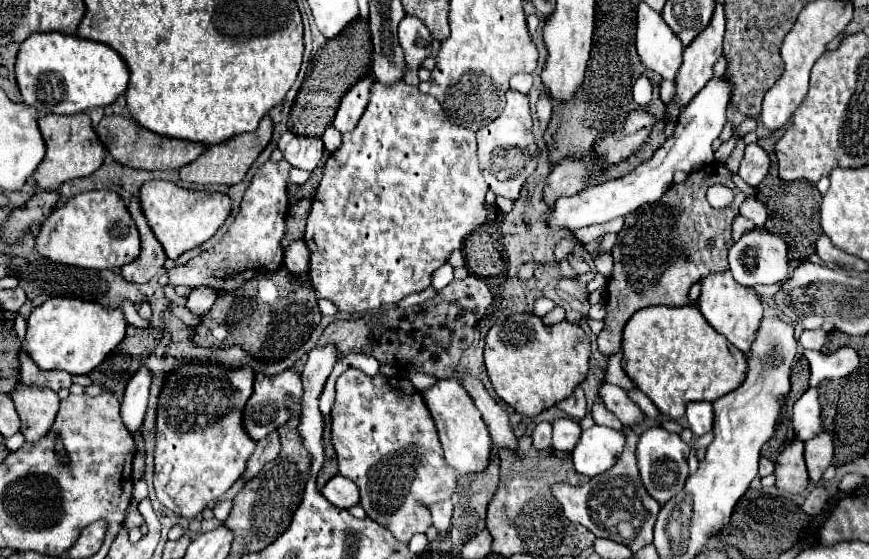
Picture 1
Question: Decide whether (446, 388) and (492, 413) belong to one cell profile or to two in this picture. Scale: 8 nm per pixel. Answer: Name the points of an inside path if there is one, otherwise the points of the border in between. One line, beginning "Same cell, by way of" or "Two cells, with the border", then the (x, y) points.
Two cells, with the border (459, 377), (463, 387), (467, 390), (468, 396), (471, 396), (475, 407), (479, 409), (480, 414), (483, 416), (495, 447)

